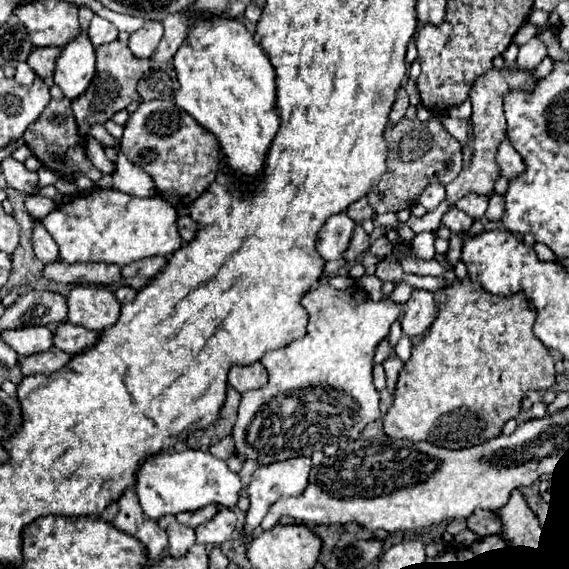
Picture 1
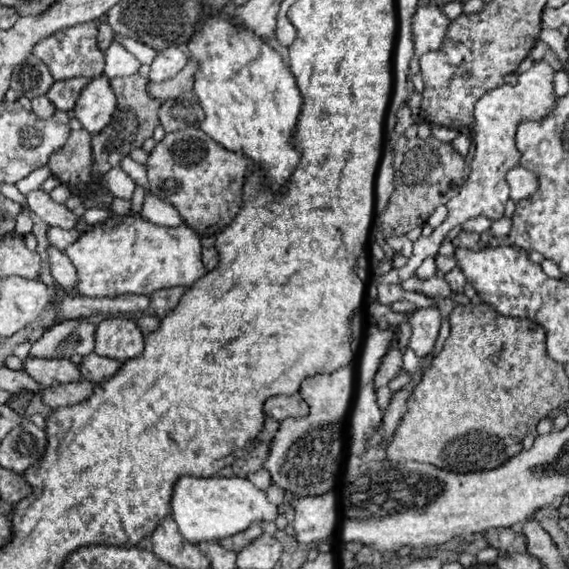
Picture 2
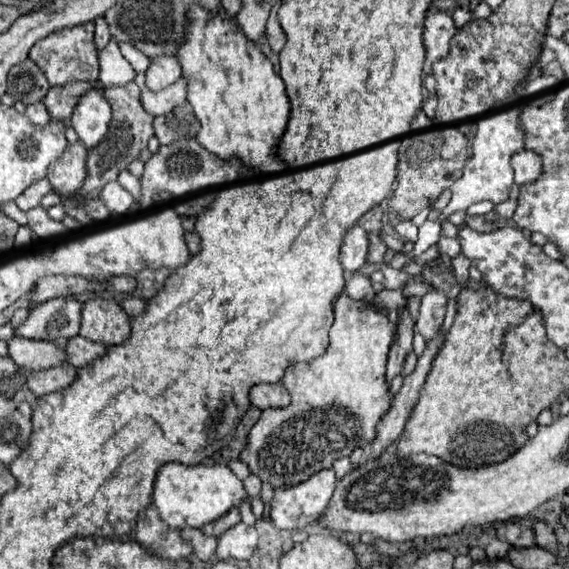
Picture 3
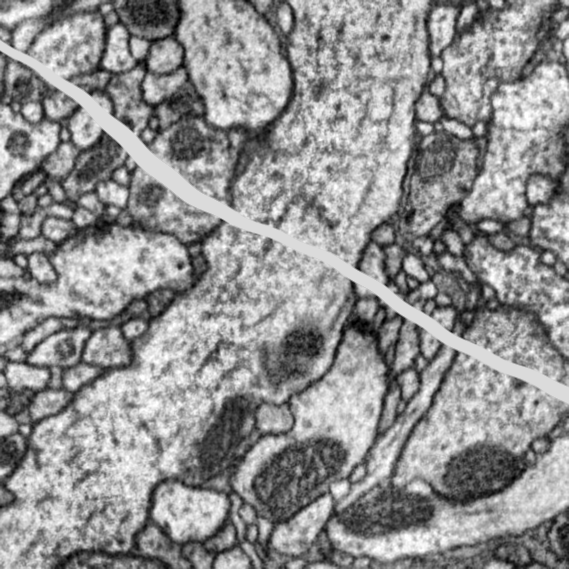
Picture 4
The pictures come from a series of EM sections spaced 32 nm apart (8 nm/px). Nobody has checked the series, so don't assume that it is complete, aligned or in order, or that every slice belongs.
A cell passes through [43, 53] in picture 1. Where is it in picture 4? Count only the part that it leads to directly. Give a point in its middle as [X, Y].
[60, 105]

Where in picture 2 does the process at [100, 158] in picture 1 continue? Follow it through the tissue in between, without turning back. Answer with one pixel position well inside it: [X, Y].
[118, 183]

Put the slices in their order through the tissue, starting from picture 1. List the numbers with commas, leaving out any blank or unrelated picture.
1, 2, 3, 4

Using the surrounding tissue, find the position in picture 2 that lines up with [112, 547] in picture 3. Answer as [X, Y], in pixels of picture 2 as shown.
[127, 555]

